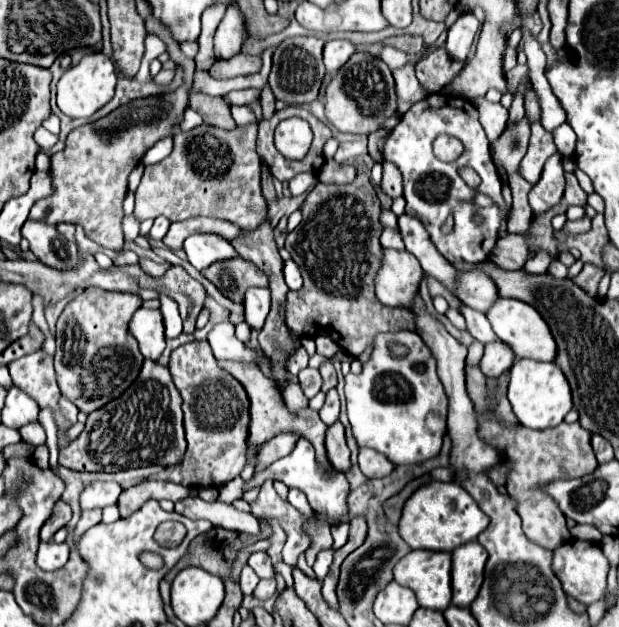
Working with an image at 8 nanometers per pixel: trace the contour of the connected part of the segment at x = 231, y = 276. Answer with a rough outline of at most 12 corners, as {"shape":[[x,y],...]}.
{"shape":[[240,256],[214,262],[202,276],[234,302],[266,276]]}

